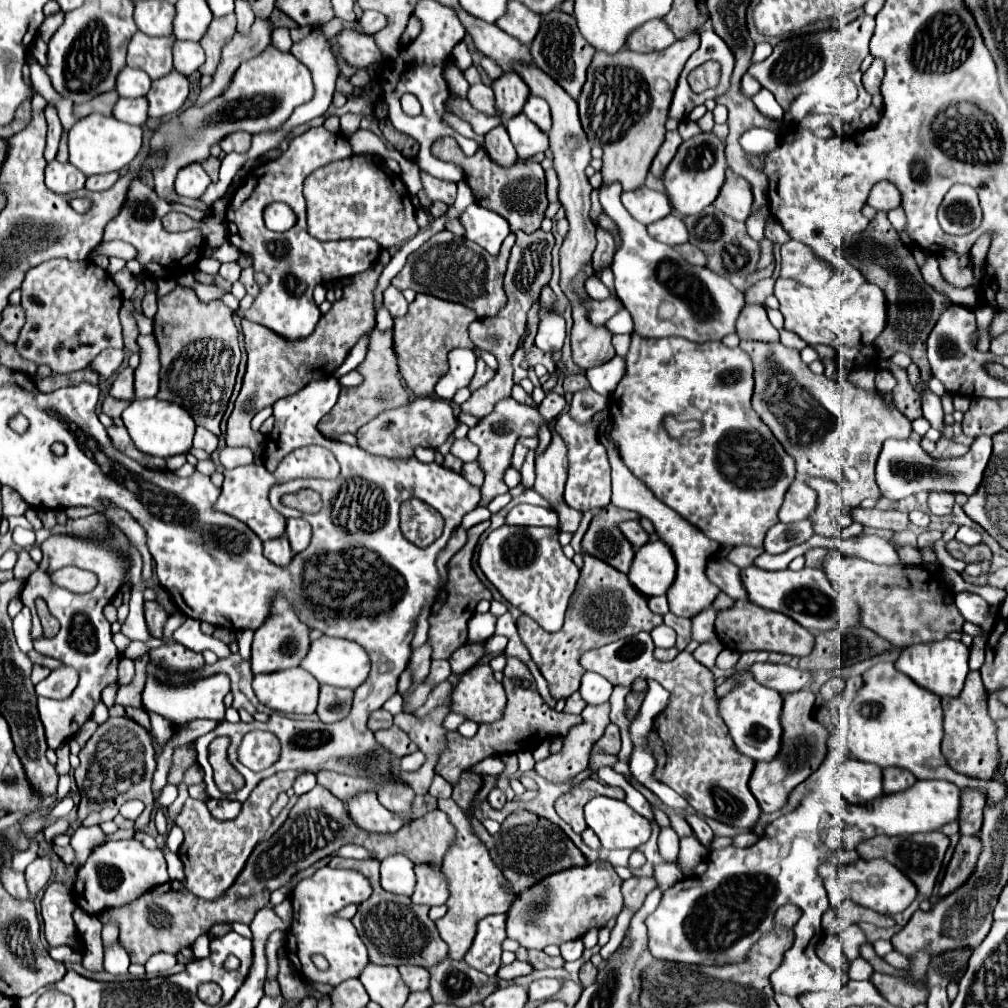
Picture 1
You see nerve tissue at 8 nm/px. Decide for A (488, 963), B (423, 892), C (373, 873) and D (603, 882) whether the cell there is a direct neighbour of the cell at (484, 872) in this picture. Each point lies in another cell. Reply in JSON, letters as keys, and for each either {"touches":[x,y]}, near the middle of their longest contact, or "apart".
{"A":{"touches":[476,930]},"B":{"touches":[447,882]},"C":{"touches":[442,938]},"D":{"touches":[510,904]}}

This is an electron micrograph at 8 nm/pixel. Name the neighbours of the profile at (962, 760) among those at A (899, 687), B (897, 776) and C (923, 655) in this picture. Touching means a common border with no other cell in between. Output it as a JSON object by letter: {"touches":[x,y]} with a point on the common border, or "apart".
{"A":{"touches":[945,757]},"B":"apart","C":{"touches":[961,691]}}

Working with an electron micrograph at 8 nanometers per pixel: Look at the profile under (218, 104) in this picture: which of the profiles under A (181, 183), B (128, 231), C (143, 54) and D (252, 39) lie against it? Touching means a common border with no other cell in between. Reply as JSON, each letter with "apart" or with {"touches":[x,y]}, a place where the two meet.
{"A":{"touches":[178,172]},"B":{"touches":[162,197]},"C":"apart","D":{"touches":[232,76]}}

